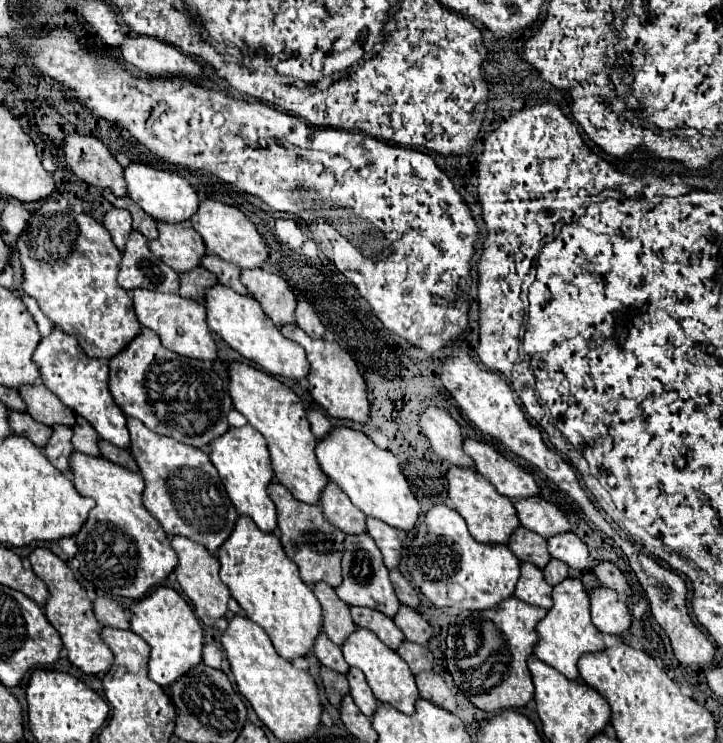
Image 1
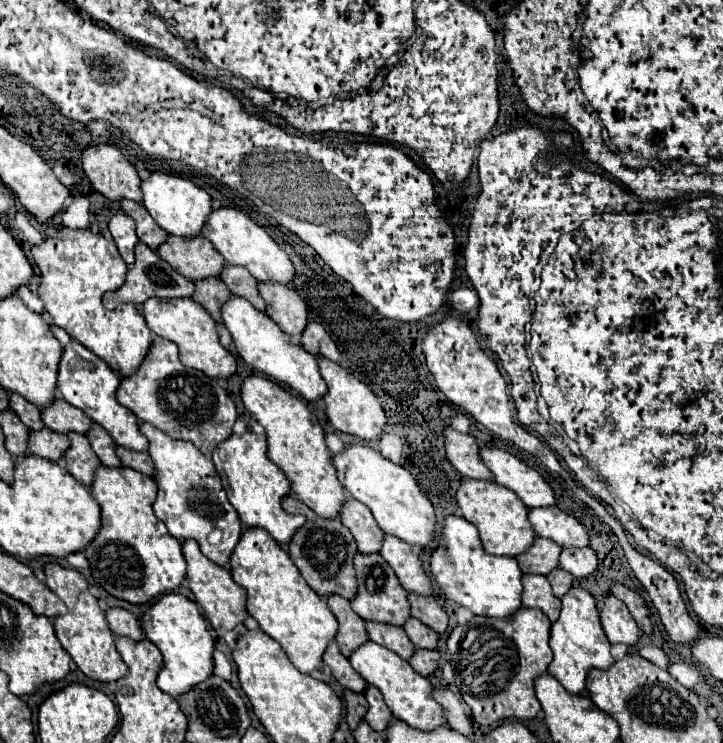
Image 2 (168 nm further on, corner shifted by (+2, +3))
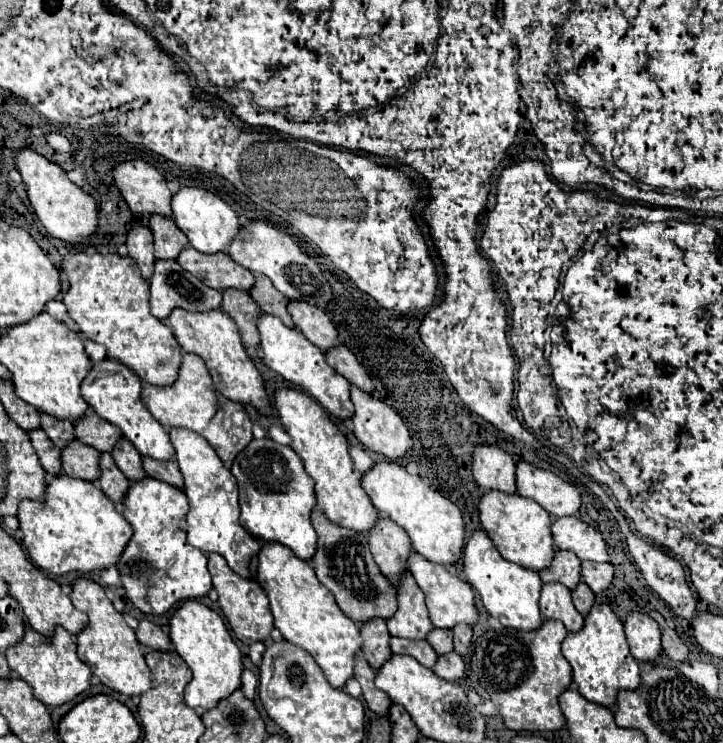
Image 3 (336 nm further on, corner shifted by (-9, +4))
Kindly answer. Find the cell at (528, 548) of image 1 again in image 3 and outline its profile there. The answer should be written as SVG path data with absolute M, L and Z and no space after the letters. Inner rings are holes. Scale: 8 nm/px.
M555 551L551 565L545 567L543 571L539 571L539 577L543 583L557 581L569 589L575 589L575 585L581 579L579 567L581 567L581 561L571 551Z

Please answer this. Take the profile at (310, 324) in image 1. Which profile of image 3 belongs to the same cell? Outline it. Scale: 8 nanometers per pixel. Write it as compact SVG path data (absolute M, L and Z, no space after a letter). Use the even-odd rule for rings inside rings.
M331 347L331 351L325 351L325 359L327 363L343 377L347 377L353 385L357 385L363 391L373 391L373 383L369 379L369 375L365 373L365 369L359 365L359 361L355 359L355 355L345 347Z

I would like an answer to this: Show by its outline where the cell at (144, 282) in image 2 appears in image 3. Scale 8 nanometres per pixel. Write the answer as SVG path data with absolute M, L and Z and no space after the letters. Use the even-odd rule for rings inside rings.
M165 259L155 261L155 273L149 279L149 285L151 285L151 299L149 299L151 315L157 319L165 319L175 307L183 307L187 311L209 311L219 309L221 305L221 291L207 287L203 281L183 271L177 261L165 261Z

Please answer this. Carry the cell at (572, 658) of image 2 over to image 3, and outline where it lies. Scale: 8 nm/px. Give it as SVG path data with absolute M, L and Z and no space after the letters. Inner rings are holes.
M595 603L589 613L583 615L583 619L583 627L575 633L567 633L563 641L563 655L569 659L573 669L573 687L587 701L613 707L619 689L635 689L641 683L639 663L629 653L621 619L607 603Z

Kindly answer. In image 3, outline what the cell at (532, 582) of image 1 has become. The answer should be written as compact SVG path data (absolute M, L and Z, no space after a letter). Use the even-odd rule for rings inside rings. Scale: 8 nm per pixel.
M547 583L541 589L539 609L543 619L559 619L567 631L577 631L583 627L583 615L571 603L571 591L561 583Z

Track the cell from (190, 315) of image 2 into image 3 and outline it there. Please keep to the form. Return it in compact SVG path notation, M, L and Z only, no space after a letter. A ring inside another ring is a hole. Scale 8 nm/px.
M177 307L167 317L167 323L169 323L177 343L181 345L181 349L191 351L205 361L209 375L213 379L213 385L221 391L221 395L225 395L227 399L239 401L239 403L249 403L257 409L269 407L269 397L265 395L263 379L261 379L259 371L255 369L253 361L249 359L249 355L245 353L239 331L237 331L235 323L227 317L227 313L223 313L221 309L193 313L193 311L185 311L185 309Z

